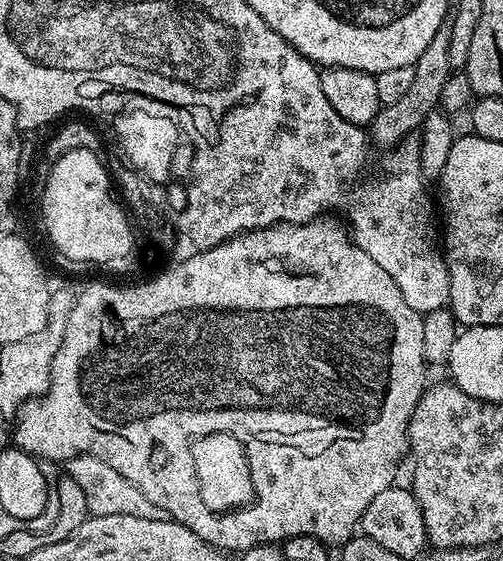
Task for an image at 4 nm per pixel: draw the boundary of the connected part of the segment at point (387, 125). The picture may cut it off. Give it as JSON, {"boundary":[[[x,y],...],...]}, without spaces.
{"boundary":[[[444,23],[433,35],[429,47],[421,51],[421,55],[416,59],[413,71],[413,84],[407,89],[398,103],[389,103],[382,106],[378,115],[372,119],[369,126],[369,137],[375,141],[384,151],[390,150],[405,138],[412,136],[422,125],[423,121],[431,113],[439,109],[441,91],[445,87],[445,79],[449,79],[453,72],[449,63],[449,35],[451,34],[450,24]]]}

